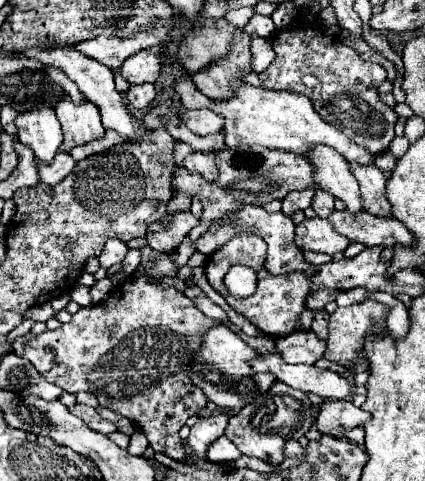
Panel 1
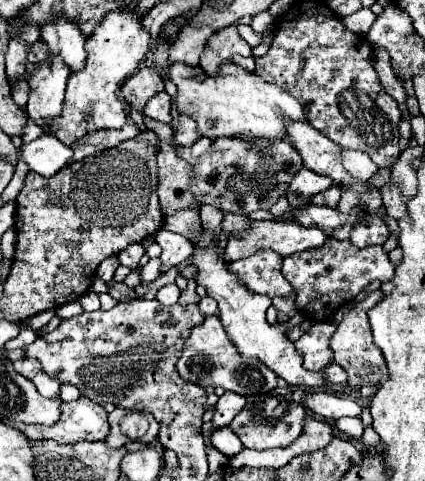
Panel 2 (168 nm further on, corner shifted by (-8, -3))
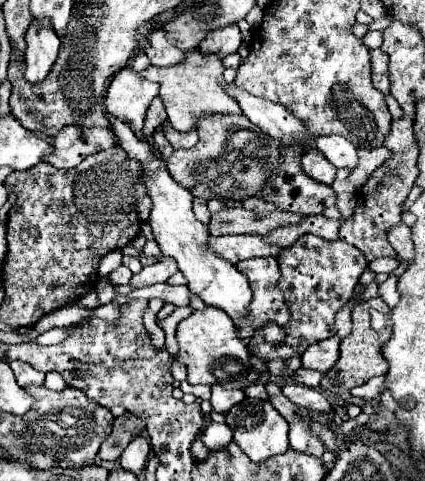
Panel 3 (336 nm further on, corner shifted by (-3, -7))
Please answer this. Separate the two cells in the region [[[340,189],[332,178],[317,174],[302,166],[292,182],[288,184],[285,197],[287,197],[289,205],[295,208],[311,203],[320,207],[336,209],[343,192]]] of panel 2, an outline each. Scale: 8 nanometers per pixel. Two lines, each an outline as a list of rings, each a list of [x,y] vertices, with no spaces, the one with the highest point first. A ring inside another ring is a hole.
[[[302,166],[301,169],[297,171],[292,182],[288,184],[285,197],[287,197],[289,205],[300,208],[300,206],[310,203],[309,197],[311,195],[325,191],[334,184],[332,178],[317,174],[315,171],[308,170],[307,167]]]
[[[332,185],[328,187],[325,191],[320,191],[316,195],[311,195],[309,197],[309,202],[320,207],[327,207],[330,209],[336,209],[338,202],[340,202],[340,197],[343,191],[340,190],[339,185]]]

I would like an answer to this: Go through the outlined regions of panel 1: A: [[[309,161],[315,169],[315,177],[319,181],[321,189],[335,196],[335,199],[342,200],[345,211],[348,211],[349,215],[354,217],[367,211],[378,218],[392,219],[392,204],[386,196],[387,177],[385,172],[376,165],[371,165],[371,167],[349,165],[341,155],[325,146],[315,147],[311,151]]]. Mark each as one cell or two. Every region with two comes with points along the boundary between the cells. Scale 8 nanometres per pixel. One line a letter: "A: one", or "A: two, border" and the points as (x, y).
A: two, border (351, 165), (350, 171), (358, 181), (359, 191), (365, 201), (367, 210)

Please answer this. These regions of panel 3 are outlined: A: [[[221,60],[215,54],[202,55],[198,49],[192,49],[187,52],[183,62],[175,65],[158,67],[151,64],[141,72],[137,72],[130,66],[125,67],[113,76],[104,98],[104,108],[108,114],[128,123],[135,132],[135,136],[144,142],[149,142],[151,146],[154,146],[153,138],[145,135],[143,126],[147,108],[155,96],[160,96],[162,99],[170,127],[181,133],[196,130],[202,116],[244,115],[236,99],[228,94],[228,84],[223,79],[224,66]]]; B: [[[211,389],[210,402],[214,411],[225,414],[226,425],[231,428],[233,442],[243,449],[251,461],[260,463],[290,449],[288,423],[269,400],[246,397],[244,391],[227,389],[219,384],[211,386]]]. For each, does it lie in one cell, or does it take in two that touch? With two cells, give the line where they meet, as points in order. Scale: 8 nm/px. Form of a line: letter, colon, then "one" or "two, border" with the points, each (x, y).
A: two, border (140, 72), (142, 76), (158, 84), (158, 95)
B: two, border (245, 396), (240, 402), (237, 402), (224, 413)

